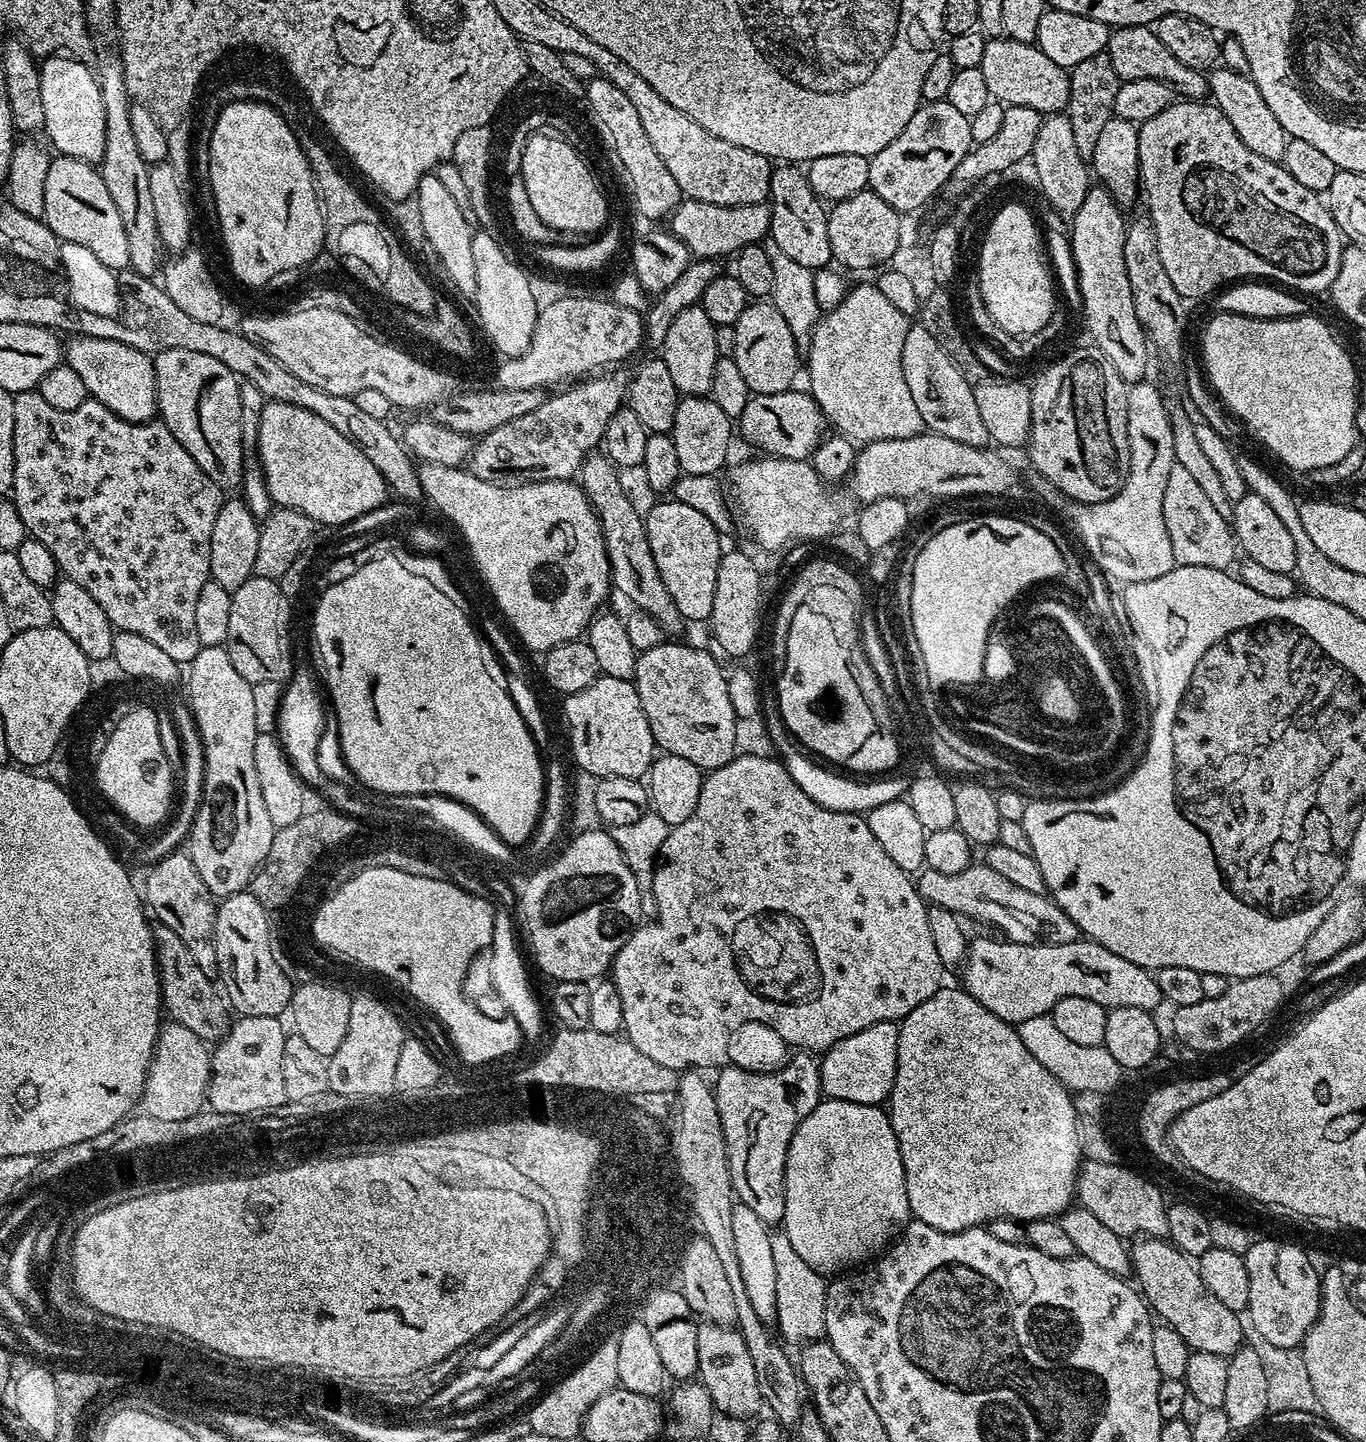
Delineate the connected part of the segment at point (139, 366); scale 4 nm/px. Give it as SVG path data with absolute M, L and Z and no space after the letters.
M73 335L69 340L72 341L66 344L66 363L86 382L91 399L131 424L151 421L157 415L156 375L149 353L104 338Z

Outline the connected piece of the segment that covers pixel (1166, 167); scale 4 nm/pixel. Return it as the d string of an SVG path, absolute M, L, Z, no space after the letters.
M1181 99L1179 102L1173 102L1160 114L1155 114L1148 121L1141 123L1138 128L1138 158L1140 159L1142 192L1145 197L1148 195L1146 216L1151 221L1153 234L1156 236L1158 257L1162 260L1163 269L1169 274L1170 281L1174 284L1174 290L1181 297L1204 296L1212 291L1215 293L1221 286L1229 282L1240 282L1245 278L1259 278L1264 282L1275 282L1285 289L1295 290L1300 294L1305 294L1304 292L1327 293L1331 289L1334 278L1338 278L1346 244L1340 235L1340 228L1332 220L1332 213L1328 211L1327 203L1317 193L1306 190L1306 186L1301 186L1294 178L1290 178L1283 163L1267 160L1261 158L1259 154L1254 154L1254 150L1250 150L1250 146L1246 146L1246 142L1238 138L1234 126L1230 126L1230 118L1226 118L1226 114L1222 114L1222 110L1218 110L1215 103Z

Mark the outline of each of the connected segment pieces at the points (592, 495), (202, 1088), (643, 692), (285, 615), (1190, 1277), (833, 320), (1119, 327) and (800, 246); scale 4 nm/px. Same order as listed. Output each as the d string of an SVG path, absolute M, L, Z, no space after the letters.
M593 454L580 467L578 483L588 495L588 501L595 508L596 517L604 531L608 561L612 563L612 583L615 591L629 596L636 603L635 607L652 616L665 633L678 631L680 624L682 625L680 611L678 606L674 606L674 598L670 598L658 574L658 566L654 562L654 554L650 550L650 542L644 529L644 517L634 510L634 506L630 506L616 465L611 464L603 454Z
M173 1020L167 1021L161 1027L144 1083L140 1103L143 1113L162 1121L184 1121L199 1115L206 1104L211 1077L212 1059L209 1045L186 1026Z
M663 642L637 655L634 683L646 714L646 722L650 722L652 736L656 739L657 749L686 758L701 770L721 768L731 762L738 752L735 740L738 717L730 702L728 676L724 671L703 647L691 648L688 644Z
M255 574L232 592L230 626L223 647L230 654L230 662L234 662L234 670L248 684L278 682L283 685L292 677L292 605L293 601L277 581Z
M1140 1238L1136 1242L1130 1248L1131 1271L1149 1309L1163 1323L1178 1330L1178 1334L1182 1334L1182 1342L1186 1342L1193 1352L1229 1358L1234 1355L1241 1348L1243 1340L1240 1339L1244 1336L1240 1329L1241 1317L1232 1312L1230 1306L1222 1306L1222 1302L1206 1290L1199 1267L1167 1239Z
M875 283L860 284L856 289L854 287L849 291L841 302L832 311L821 319L817 324L815 331L812 332L812 342L809 345L806 358L806 376L808 372L808 384L810 395L816 399L816 404L824 410L824 419L829 425L832 424L837 433L842 436L847 436L853 442L871 442L877 440L892 440L892 439L908 439L921 435L925 431L924 423L922 422L922 414L918 414L918 406L914 406L914 398L910 394L910 389L906 387L906 378L902 374L902 342L906 342L906 334L910 327L910 320L907 315L904 315L902 310L898 310L897 306L889 301L882 294Z
M1092 186L1088 189L1082 206L1070 216L1070 239L1076 277L1084 303L1082 315L1088 323L1088 332L1097 344L1095 347L1099 355L1105 356L1110 366L1118 370L1124 383L1131 386L1141 383L1147 377L1144 375L1148 372L1150 344L1138 314L1135 313L1134 298L1131 297L1130 281L1123 261L1126 229L1126 219L1123 216L1122 210L1112 201L1105 188Z
M792 162L773 167L770 182L770 207L772 230L770 238L778 242L778 250L798 262L798 266L827 269L833 263L828 233L828 212L825 205L814 194L805 169Z

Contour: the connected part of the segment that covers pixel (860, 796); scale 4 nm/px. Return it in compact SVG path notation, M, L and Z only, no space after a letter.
M772 714L772 717L768 716L766 721L768 729L772 734L775 751L779 753L784 764L788 767L790 778L794 778L794 782L798 782L798 786L802 786L802 790L806 790L806 794L810 794L810 798L814 798L814 802L818 802L835 812L867 814L870 809L882 806L886 802L894 802L895 800L901 799L907 793L909 781L907 779L903 780L900 776L889 775L887 778L853 778L851 775L841 774L839 771L817 762L807 751L797 747L793 737L786 731L784 722L780 719L779 715Z

